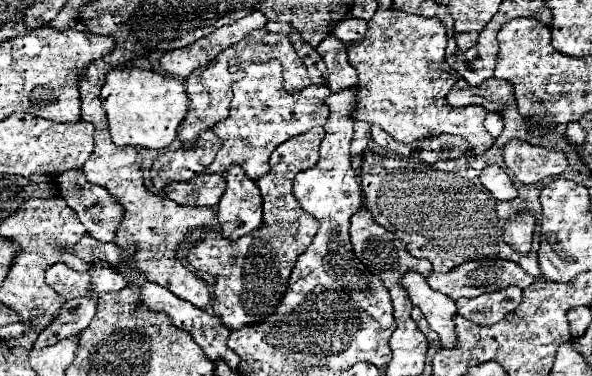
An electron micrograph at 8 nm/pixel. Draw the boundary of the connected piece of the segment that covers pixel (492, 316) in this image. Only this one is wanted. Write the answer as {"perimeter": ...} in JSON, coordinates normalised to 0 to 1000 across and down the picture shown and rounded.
{"perimeter":[[[858,761],[838,777],[824,777],[804,793],[777,793],[774,798],[774,835],[797,851],[811,867],[828,867],[845,856],[851,835],[865,830],[882,798],[882,771],[872,761]]]}

